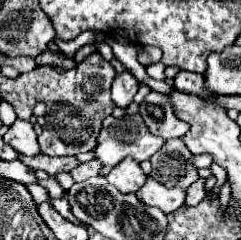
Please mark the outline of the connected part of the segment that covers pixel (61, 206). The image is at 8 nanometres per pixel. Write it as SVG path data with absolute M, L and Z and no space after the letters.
M64 194L62 198L48 198L48 202L50 202L50 204L56 208L56 212L62 214L66 220L78 224L78 218L74 218L74 214L70 212L70 204L68 204L68 196L66 196L66 194Z

